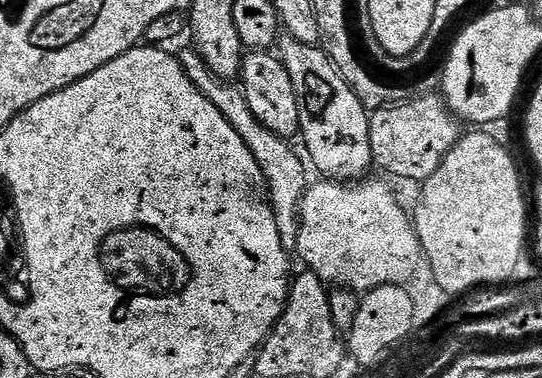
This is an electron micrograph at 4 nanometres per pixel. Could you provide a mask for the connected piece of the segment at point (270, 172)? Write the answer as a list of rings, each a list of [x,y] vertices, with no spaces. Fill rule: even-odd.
[[[193,48],[178,51],[177,57],[186,75],[189,76],[189,80],[192,80],[193,84],[197,85],[198,90],[222,112],[222,115],[233,125],[234,131],[241,137],[241,140],[244,140],[245,146],[253,152],[254,159],[260,164],[266,178],[267,190],[270,192],[271,207],[277,219],[277,230],[281,235],[281,242],[287,251],[296,251],[300,234],[299,212],[303,195],[309,188],[309,181],[307,182],[308,167],[304,159],[301,156],[301,159],[299,158],[286,139],[269,133],[250,112],[242,89],[217,77]]]

